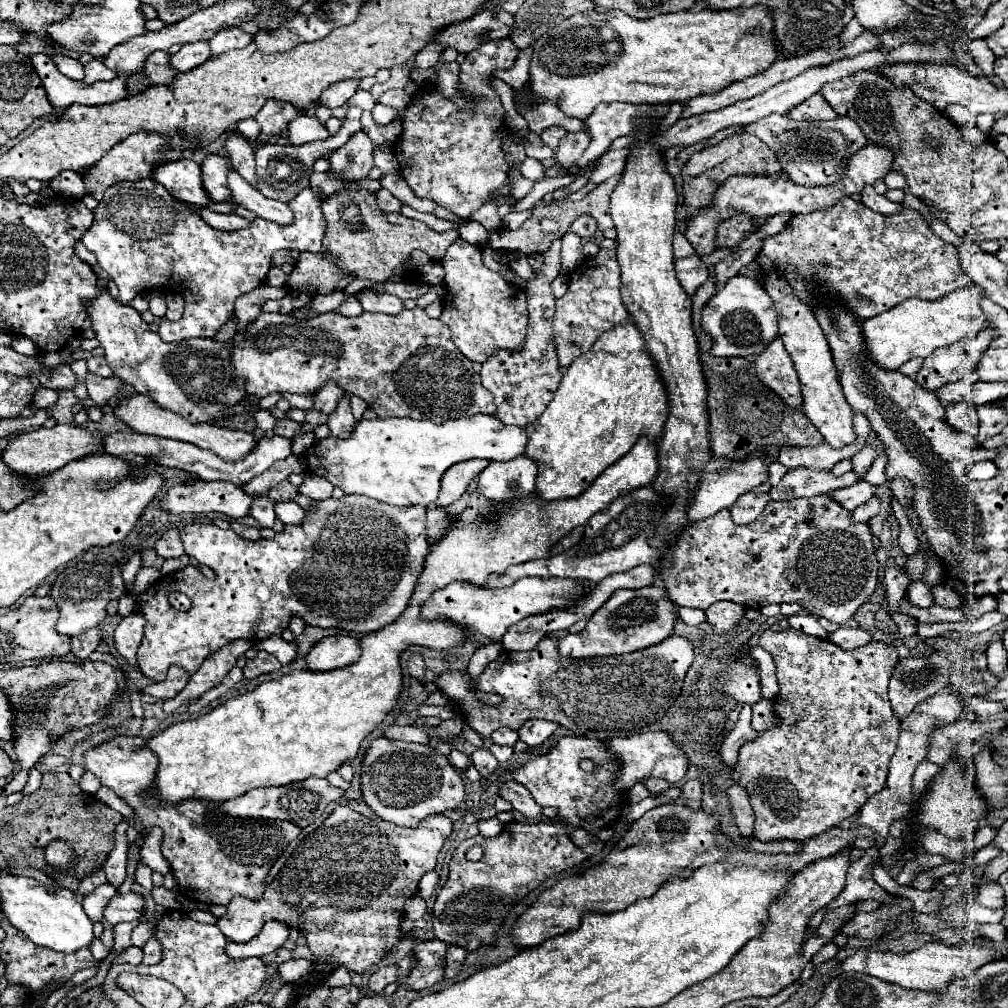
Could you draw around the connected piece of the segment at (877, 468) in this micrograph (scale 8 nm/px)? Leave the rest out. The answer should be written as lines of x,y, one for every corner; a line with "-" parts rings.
883,450
883,452
875,458
875,462
873,462
873,466
869,468
869,472
865,474
867,482
873,482
875,486
883,484
883,482
887,480
887,476
885,476
885,468
887,468
887,454
885,454
885,450

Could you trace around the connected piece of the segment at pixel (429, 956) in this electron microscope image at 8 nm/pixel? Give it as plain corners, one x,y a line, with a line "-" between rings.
437,938
429,942
421,942
415,948
415,958
419,964
405,980
405,988
409,990
423,990
439,980
443,980
443,966
445,966
445,944

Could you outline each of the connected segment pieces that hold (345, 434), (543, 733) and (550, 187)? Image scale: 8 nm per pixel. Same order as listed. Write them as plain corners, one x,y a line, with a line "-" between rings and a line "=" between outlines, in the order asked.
343,398
341,406
337,406
337,410
333,412
333,416
329,416
329,420
327,420
331,436
335,436
335,438
351,438
355,424
357,422
355,422
355,418
351,414
349,398
=
527,720
519,728
519,740
523,740
527,746
539,746
543,744
553,732
557,730
557,724
549,720
=
565,174
565,176
545,178
545,180
541,180
541,182
537,182
537,184
533,186
533,190
529,192
529,196
515,204
515,210
529,210
529,208
531,208
535,202
539,202
545,194
553,192
553,190
559,188
559,186
567,186
567,184
571,184
573,180
575,180
575,176
567,176
567,174

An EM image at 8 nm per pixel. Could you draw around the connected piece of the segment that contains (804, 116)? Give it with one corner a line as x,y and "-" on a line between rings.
817,92
805,102
797,104
793,110
789,110
789,116
793,120
835,120
837,112
833,112
833,108

